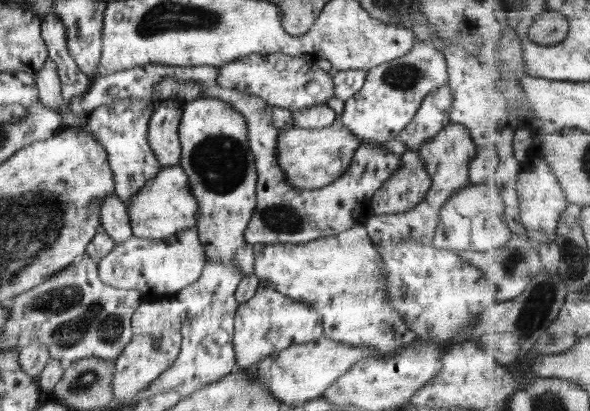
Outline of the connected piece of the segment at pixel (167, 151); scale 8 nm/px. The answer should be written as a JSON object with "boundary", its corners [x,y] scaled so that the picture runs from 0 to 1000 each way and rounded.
{"boundary":[[[268,246],[254,280],[249,343],[273,406],[303,399],[307,355],[300,307],[307,285],[305,253]]]}

